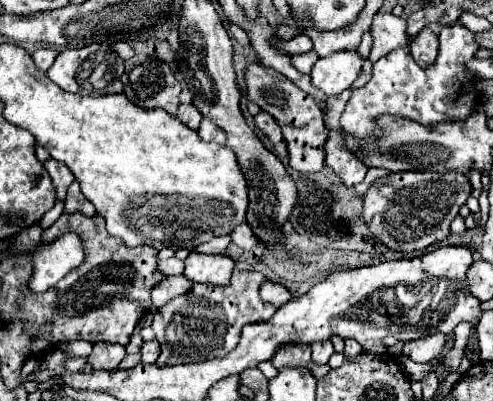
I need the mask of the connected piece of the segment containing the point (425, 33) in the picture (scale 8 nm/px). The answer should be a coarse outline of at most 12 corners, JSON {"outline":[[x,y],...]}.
{"outline":[[424,27],[410,37],[408,49],[428,65],[438,55],[438,37]]}

